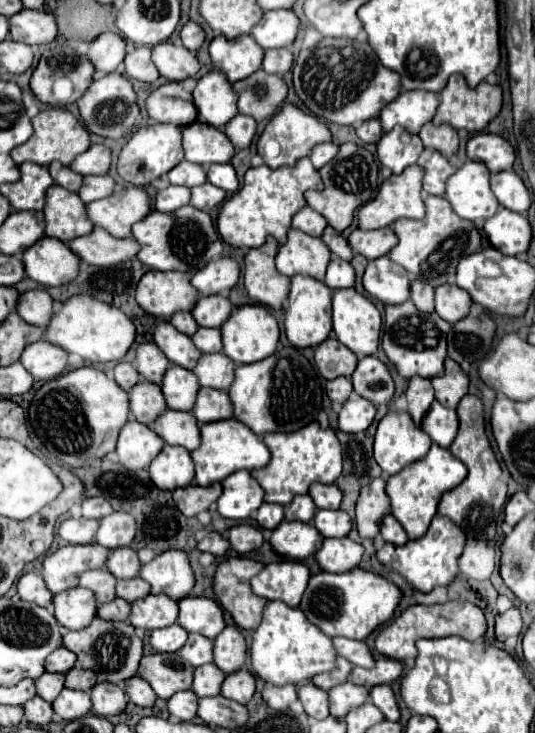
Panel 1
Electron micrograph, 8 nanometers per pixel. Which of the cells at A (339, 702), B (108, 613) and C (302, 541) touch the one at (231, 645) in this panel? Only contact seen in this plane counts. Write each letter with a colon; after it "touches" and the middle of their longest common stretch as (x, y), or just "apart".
A: apart
B: apart
C: apart

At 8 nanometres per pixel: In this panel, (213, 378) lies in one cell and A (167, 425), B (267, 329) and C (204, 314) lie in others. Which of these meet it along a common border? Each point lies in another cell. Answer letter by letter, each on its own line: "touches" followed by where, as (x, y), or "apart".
A: apart
B: touches (229, 357)
C: apart

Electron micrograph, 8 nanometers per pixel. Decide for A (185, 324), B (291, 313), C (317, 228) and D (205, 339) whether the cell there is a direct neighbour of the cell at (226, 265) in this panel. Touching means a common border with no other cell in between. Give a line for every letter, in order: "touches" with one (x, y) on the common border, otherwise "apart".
A: apart
B: apart
C: apart
D: apart

